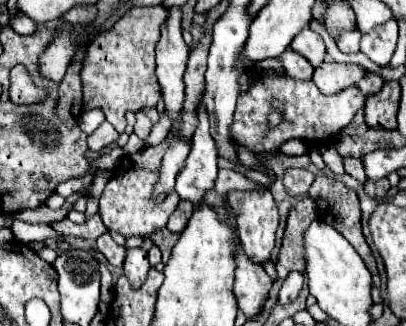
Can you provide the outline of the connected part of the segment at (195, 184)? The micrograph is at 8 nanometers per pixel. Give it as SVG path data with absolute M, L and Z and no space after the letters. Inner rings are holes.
M198 106L196 110L198 126L192 134L192 154L188 156L186 166L180 170L176 178L175 191L182 200L190 200L198 204L206 190L214 188L214 180L218 174L218 146L210 134L210 120L206 106Z

